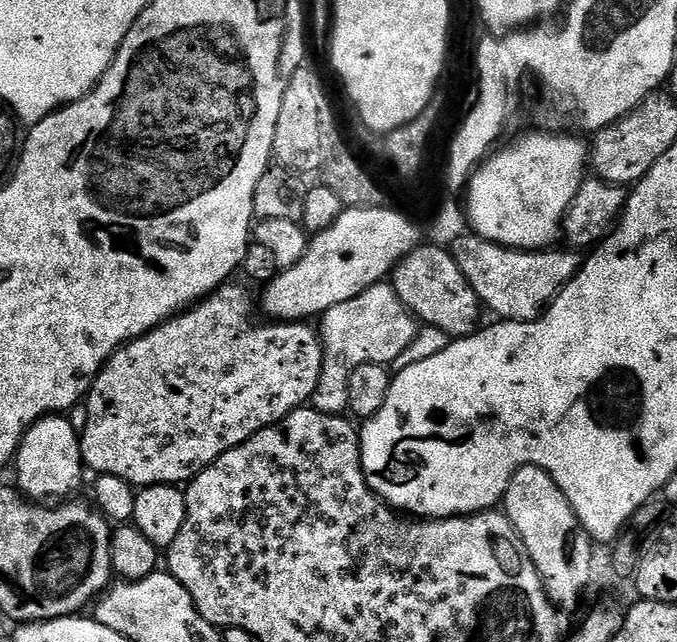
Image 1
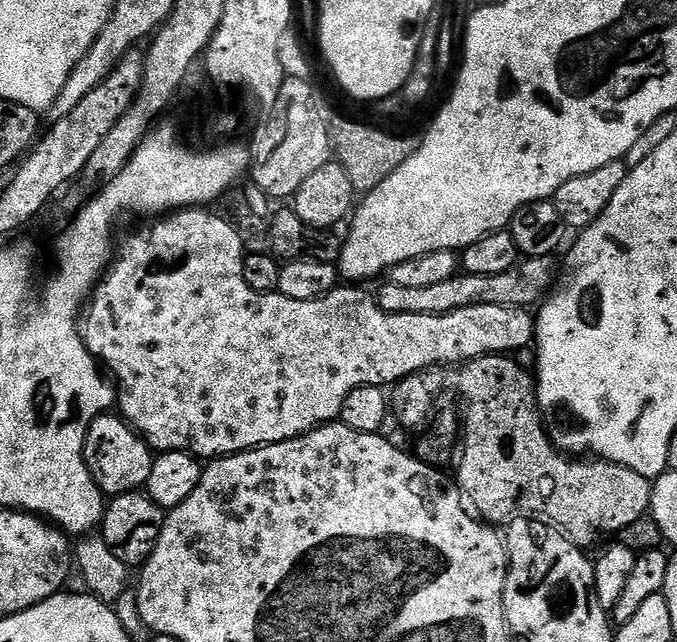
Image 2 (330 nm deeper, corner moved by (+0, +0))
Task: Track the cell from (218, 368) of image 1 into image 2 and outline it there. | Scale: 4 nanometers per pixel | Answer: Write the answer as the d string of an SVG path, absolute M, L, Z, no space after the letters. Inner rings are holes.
M203 207L177 210L155 222L149 223L145 232L132 236L124 245L119 245L118 255L109 264L107 272L91 293L92 305L86 308L82 320L84 344L89 357L101 356L108 363L110 371L116 375L115 387L118 389L118 412L128 425L142 437L153 453L188 452L197 458L219 458L232 456L236 452L246 452L250 448L265 448L267 444L277 444L304 436L322 424L330 424L340 419L342 402L346 394L358 390L358 386L395 386L415 372L439 369L441 366L463 366L469 360L483 356L515 354L523 347L533 343L536 335L536 322L533 313L526 308L507 308L506 306L466 306L450 314L394 314L383 312L375 295L363 292L360 286L337 286L322 298L295 300L286 298L278 291L259 292L246 286L242 278L242 262L246 255L244 240L240 232L228 220L215 216L212 210Z

